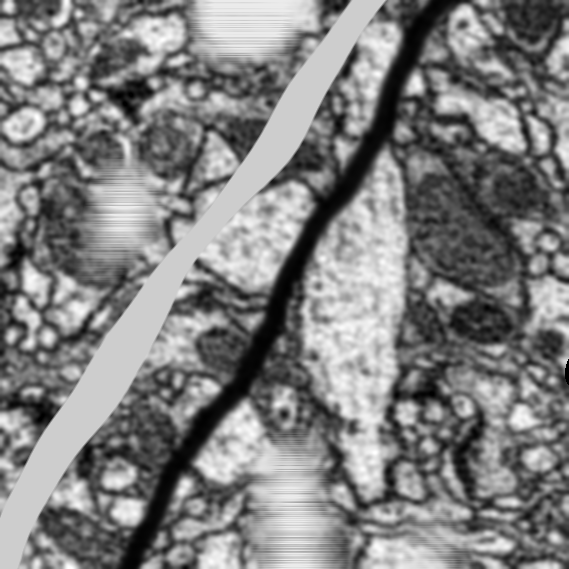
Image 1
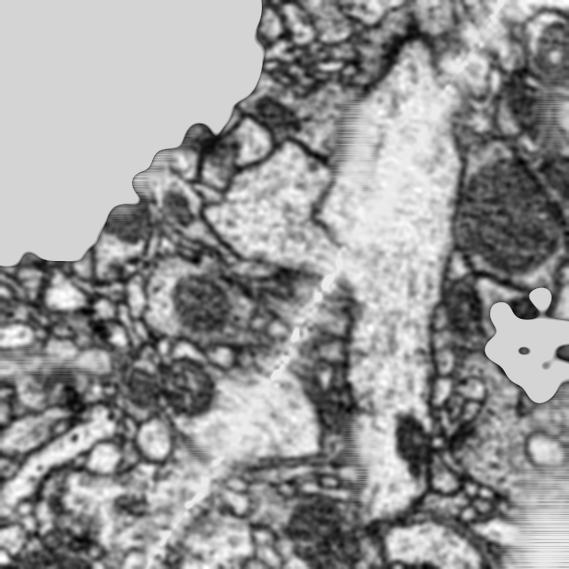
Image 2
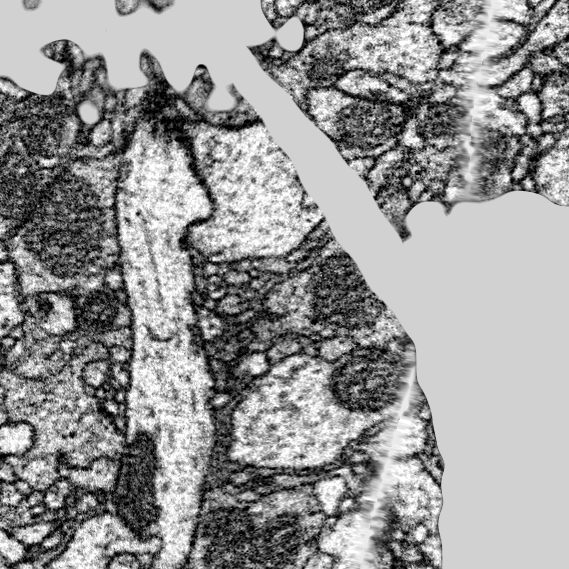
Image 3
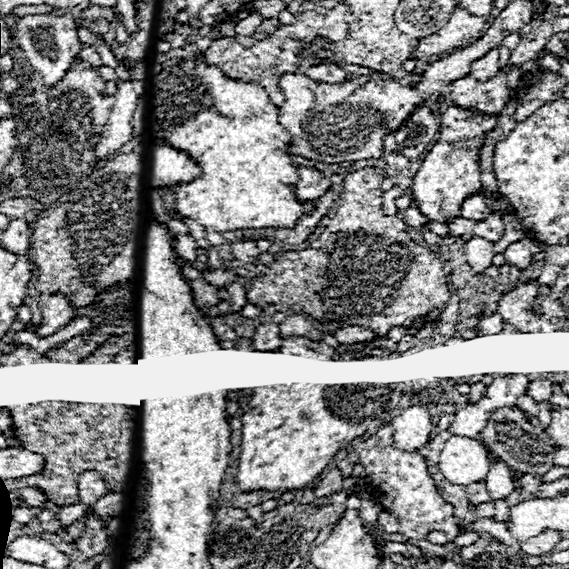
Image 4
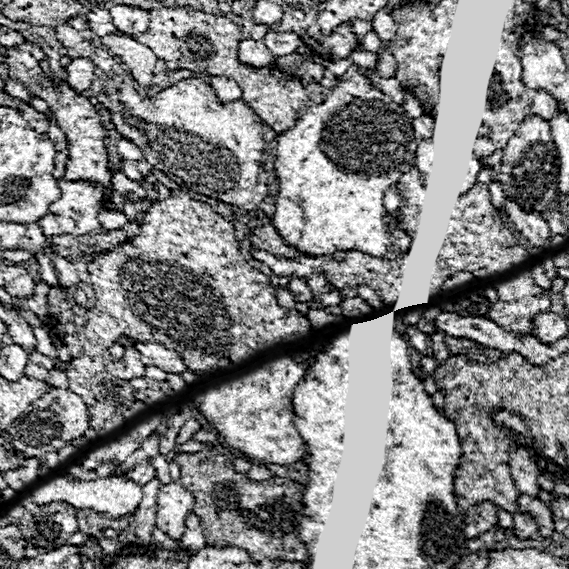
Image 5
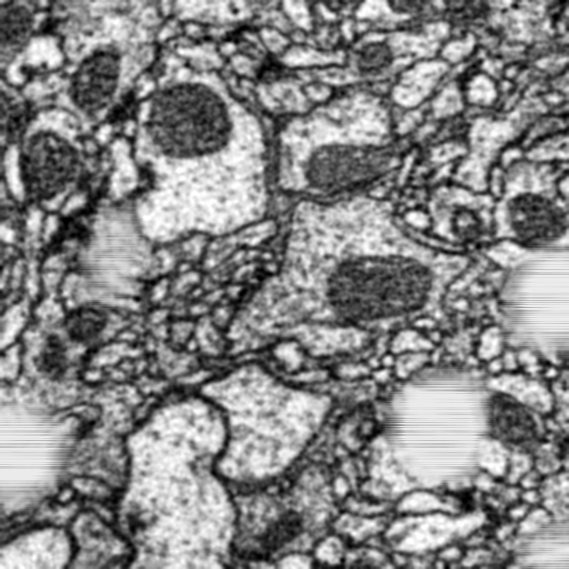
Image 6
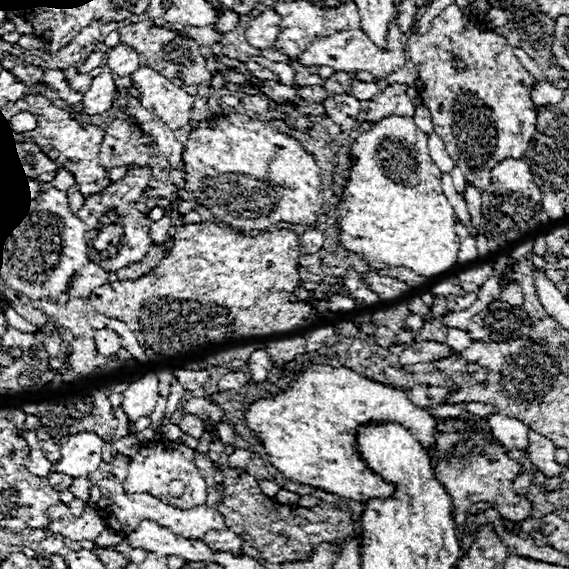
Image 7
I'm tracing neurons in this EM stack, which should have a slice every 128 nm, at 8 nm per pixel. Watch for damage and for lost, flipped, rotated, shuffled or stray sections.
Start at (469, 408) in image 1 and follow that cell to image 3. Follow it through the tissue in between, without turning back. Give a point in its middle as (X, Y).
(96, 374)

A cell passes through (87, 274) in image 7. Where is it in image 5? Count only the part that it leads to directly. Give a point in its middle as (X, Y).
(15, 236)

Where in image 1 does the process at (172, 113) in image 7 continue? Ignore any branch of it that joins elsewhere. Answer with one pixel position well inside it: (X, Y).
(25, 65)

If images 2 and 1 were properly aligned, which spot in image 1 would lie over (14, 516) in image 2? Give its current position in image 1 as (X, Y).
(37, 566)

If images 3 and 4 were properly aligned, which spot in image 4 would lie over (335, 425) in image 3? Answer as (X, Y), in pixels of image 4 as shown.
(333, 435)

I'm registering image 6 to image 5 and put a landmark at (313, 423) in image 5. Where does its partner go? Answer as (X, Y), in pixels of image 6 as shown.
(219, 436)

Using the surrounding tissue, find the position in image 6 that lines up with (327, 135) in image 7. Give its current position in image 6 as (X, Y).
(258, 104)

